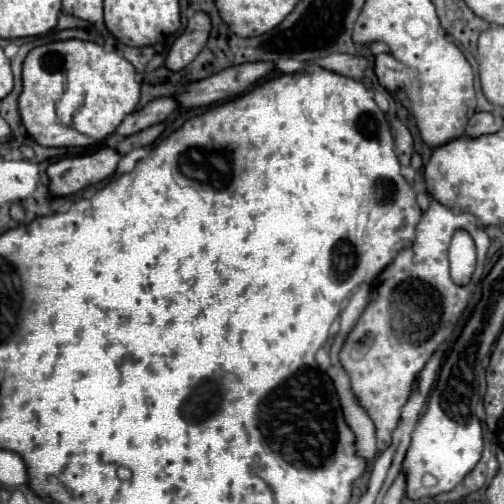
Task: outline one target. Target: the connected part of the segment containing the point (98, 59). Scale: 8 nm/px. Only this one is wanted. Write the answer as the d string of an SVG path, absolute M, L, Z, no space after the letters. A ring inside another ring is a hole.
M66 40L52 42L30 50L22 64L22 94L18 98L18 114L26 132L40 146L92 146L110 136L118 124L136 108L140 100L140 84L136 82L134 66L108 52L94 42Z

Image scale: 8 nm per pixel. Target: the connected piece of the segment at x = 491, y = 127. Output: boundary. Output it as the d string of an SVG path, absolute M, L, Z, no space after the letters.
M478 112L478 114L472 116L472 120L468 120L466 134L476 138L476 136L482 136L482 134L498 132L500 128L502 128L502 116L496 116L496 114L490 114L490 112Z

